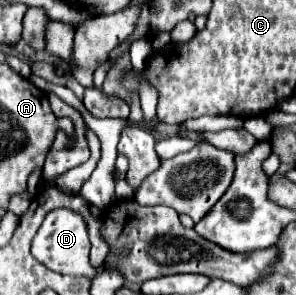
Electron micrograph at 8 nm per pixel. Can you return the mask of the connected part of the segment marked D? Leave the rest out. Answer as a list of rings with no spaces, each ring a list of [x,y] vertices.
[[[56,208],[46,214],[38,234],[34,236],[32,242],[32,256],[42,262],[46,268],[60,272],[60,274],[70,274],[70,276],[84,276],[94,278],[98,271],[89,263],[91,243],[88,238],[88,224],[84,218],[68,208]]]

